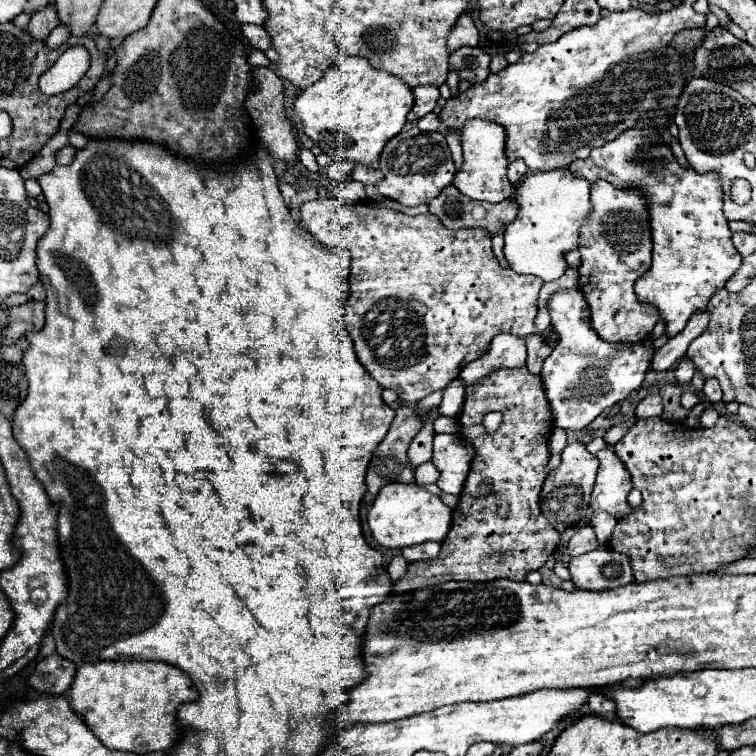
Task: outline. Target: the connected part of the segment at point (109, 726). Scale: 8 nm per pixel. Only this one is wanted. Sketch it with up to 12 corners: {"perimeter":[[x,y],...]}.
{"perimeter":[[157,661],[85,663],[67,695],[107,749],[153,753],[199,697]]}

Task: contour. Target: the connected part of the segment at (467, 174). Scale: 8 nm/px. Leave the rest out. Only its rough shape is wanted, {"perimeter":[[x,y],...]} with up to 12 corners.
{"perimeter":[[469,119],[455,187],[499,203],[507,179],[505,127]]}

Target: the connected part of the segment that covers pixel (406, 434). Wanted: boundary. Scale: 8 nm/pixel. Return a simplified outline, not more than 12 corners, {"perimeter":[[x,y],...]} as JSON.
{"perimeter":[[399,405],[367,469],[375,497],[387,483],[415,483],[407,445],[421,429],[419,413]]}

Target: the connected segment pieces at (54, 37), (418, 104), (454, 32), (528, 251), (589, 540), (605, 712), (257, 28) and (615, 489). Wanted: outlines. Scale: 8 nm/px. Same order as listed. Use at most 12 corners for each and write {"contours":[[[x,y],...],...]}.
{"contours":[[[57,25],[47,41],[59,47],[69,39],[69,25]],[[419,85],[411,89],[415,105],[407,119],[417,121],[433,111],[439,89]],[[465,13],[447,35],[449,51],[475,47],[479,31]],[[539,171],[505,229],[515,273],[557,281],[593,211],[591,183]],[[593,525],[577,529],[567,543],[571,557],[597,549]],[[601,691],[589,695],[591,713],[615,717],[615,701]],[[243,25],[241,31],[255,49],[271,47],[261,25]],[[613,447],[599,451],[601,467],[591,493],[591,509],[615,519],[631,513],[633,489]]]}

